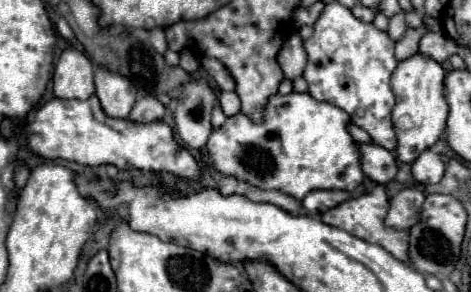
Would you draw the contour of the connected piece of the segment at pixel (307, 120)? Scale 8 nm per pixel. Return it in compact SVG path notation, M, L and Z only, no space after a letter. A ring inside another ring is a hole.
M288 93L288 95L274 95L266 109L264 121L252 123L242 113L228 117L224 127L212 131L206 143L206 159L222 173L234 175L244 179L262 189L280 189L296 199L304 199L306 193L314 189L346 189L354 191L364 181L364 171L360 165L360 151L358 145L352 141L348 133L350 117L342 109L332 103L316 101L310 93Z

